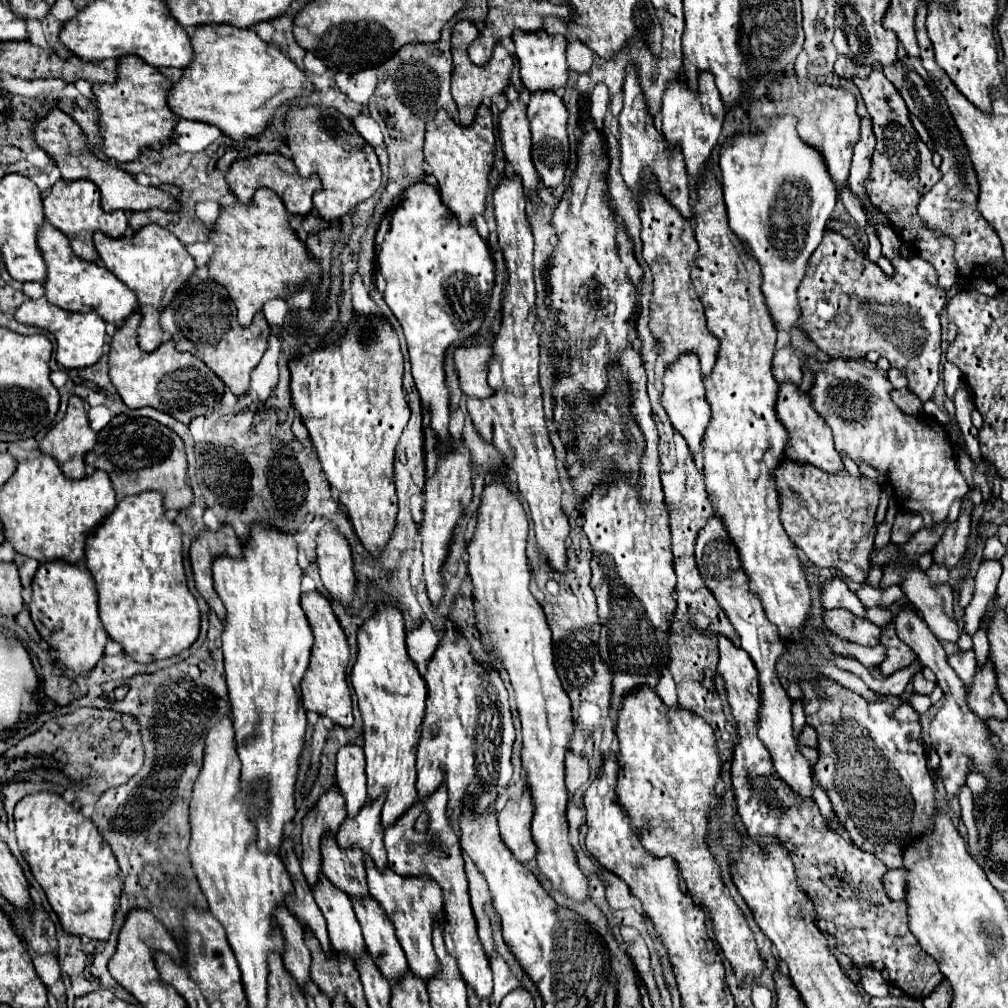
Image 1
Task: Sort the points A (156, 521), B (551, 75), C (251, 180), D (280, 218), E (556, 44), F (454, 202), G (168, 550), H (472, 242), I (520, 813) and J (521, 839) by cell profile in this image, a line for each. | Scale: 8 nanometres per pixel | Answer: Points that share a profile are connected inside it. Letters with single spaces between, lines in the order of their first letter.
A G
B E
C
D
F
H
I J

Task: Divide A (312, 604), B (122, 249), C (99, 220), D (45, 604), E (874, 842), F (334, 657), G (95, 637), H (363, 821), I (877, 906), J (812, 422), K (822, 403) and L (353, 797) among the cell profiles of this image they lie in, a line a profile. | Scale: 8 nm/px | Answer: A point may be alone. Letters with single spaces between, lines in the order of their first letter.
A F
B
C
D G
E
H
I
J
K
L

